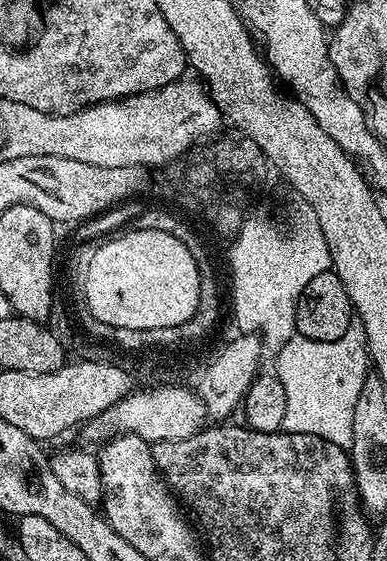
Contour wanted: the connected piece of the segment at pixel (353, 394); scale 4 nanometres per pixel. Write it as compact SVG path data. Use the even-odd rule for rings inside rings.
M358 317L350 320L343 337L334 342L316 342L295 333L274 356L274 362L274 375L280 378L284 394L287 395L281 431L316 434L341 448L349 449L357 399L370 374L367 336Z

